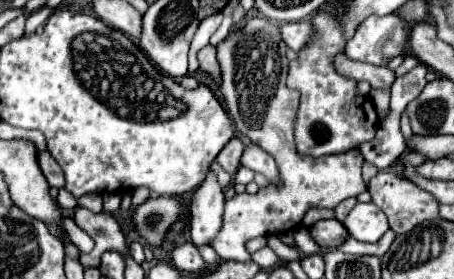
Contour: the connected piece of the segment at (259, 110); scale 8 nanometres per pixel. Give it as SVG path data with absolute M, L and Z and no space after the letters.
M261 16L247 18L243 28L229 32L229 36L217 44L217 60L223 74L221 90L227 110L235 120L237 130L275 158L281 174L279 182L269 182L265 188L259 188L257 194L235 194L225 202L223 226L211 244L223 260L249 262L251 256L245 250L247 240L297 230L307 210L335 208L345 198L359 196L367 190L361 176L363 156L359 150L347 150L343 154L321 158L297 154L293 122L299 94L287 86L287 50L289 48L285 46L277 24Z

